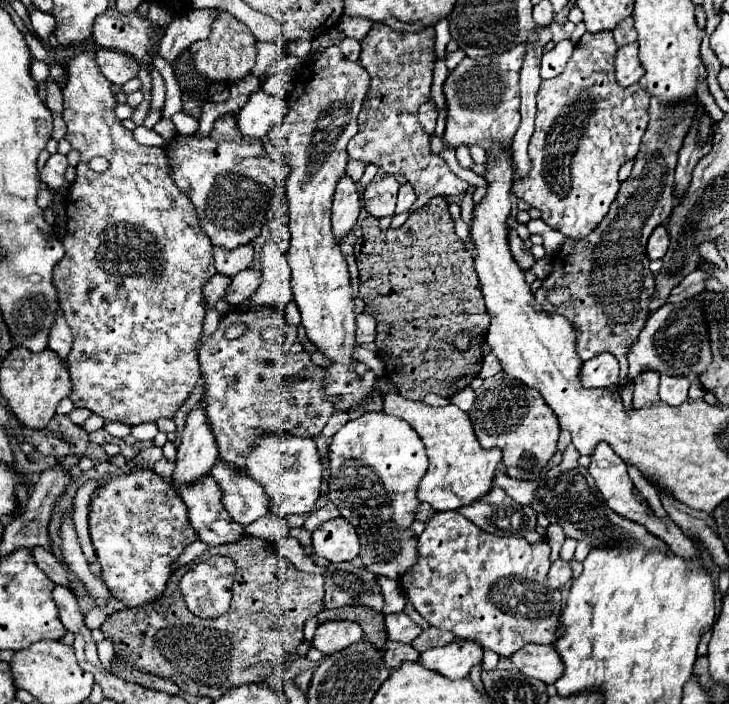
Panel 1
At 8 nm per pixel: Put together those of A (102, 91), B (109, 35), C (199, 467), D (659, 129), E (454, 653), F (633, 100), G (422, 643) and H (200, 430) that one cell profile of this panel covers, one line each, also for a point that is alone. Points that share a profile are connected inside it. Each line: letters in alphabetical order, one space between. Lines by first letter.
A
B
C H
D
E
F
G

